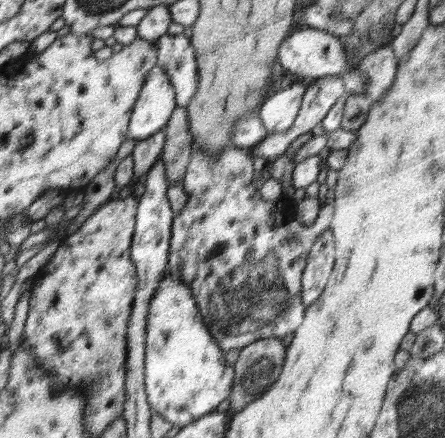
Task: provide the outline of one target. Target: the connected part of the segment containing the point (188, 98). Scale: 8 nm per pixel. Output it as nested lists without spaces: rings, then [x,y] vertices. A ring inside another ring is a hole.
[[[166,33],[154,41],[158,46],[157,65],[165,68],[176,89],[177,107],[187,107],[197,93],[200,69],[197,67],[197,54],[191,41],[183,34],[171,36]]]

